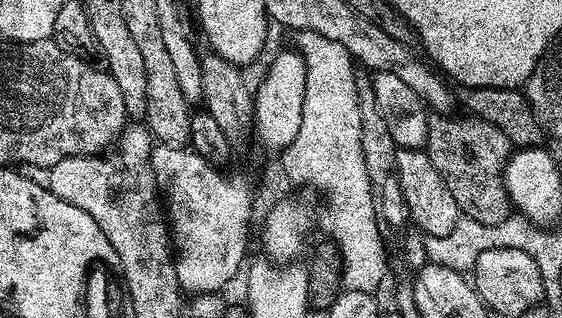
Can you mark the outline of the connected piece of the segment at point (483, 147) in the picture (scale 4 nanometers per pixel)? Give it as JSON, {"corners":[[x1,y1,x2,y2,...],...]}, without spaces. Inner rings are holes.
{"corners":[[434,115,428,123,425,151,432,167,440,171,440,179,448,183,452,199,456,199,459,214,480,223,500,224,511,216,512,204,505,187,505,167,512,154,508,135,500,127,473,115]]}

